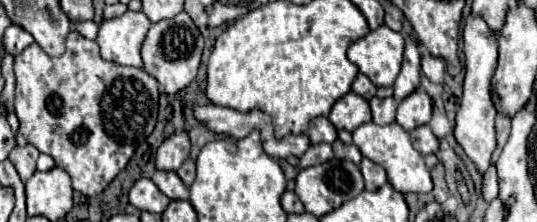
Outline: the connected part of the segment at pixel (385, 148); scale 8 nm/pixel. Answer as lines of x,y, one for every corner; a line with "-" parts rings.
365,122
361,124
355,132
353,132
353,144
361,150
361,154
377,164
381,164
387,170
387,178
391,182
391,186
401,192
401,194
409,194
409,192
431,192
433,182
431,182
431,174
429,168
425,166
423,156
413,148
409,134
405,128
401,128
397,122
379,126
375,122

